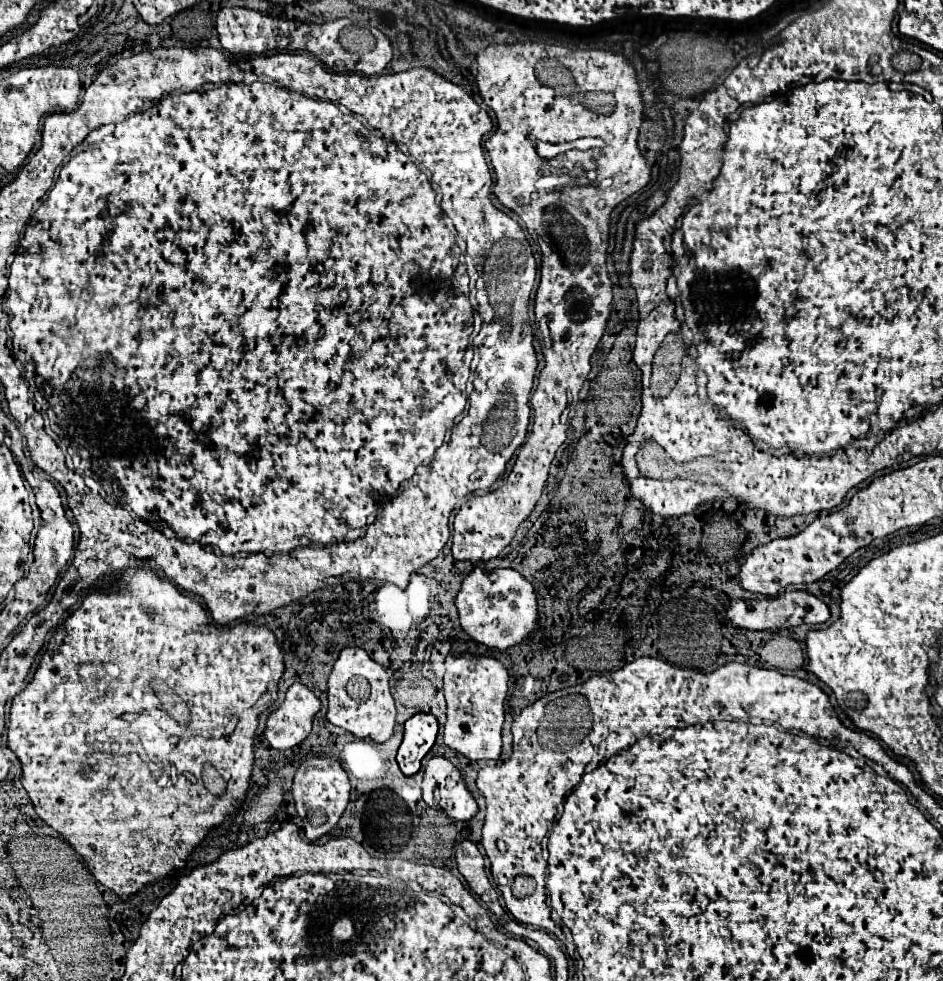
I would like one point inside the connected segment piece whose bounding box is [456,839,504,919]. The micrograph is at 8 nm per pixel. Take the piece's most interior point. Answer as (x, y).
(469, 860)

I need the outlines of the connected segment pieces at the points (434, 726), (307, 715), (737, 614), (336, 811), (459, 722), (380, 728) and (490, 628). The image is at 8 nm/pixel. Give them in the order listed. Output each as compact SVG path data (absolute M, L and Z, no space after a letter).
M416 713L404 723L404 739L396 761L404 775L414 775L420 769L422 757L432 749L438 733L438 721L430 713Z
M292 683L280 707L276 707L268 719L264 737L278 749L290 749L310 735L312 719L320 709L320 699L302 683Z
M784 591L778 597L758 597L752 601L736 599L728 605L726 613L736 627L744 627L744 629L790 629L802 623L820 625L830 619L828 605L808 591Z
M306 759L296 775L294 775L294 785L292 785L292 797L296 803L296 811L302 817L304 825L304 835L310 841L316 841L318 837L326 835L340 819L344 813L348 801L350 801L350 783L346 771L340 767L336 759Z
M453 655L446 657L444 673L444 697L448 703L448 721L444 725L444 743L476 759L500 759L502 749L502 725L504 725L504 701L508 693L508 671L492 657Z
M346 647L336 659L332 673L328 677L328 713L326 719L350 731L358 739L372 739L384 743L390 739L394 729L394 699L390 695L386 669L370 659L362 647Z
M474 567L462 583L456 597L462 629L478 643L490 649L508 649L520 645L528 635L538 629L538 599L532 583L516 569L492 569L484 571Z

